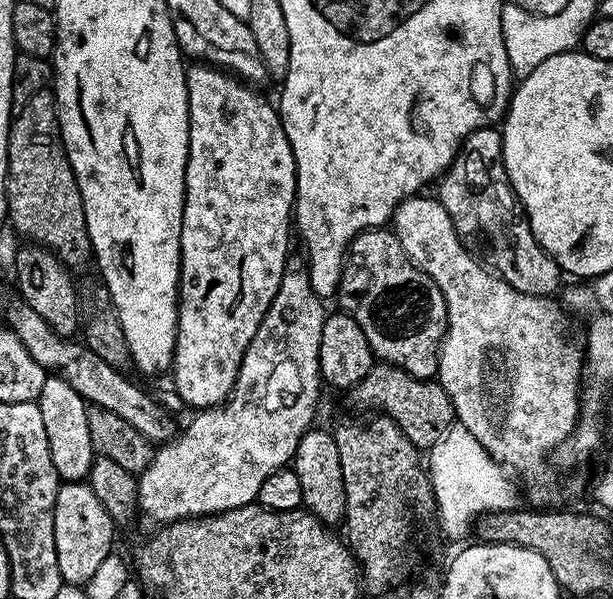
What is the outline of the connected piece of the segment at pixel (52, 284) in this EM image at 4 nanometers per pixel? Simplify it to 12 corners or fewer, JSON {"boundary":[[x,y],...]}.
{"boundary":[[39,243],[16,253],[19,300],[59,337],[81,332],[78,289]]}

